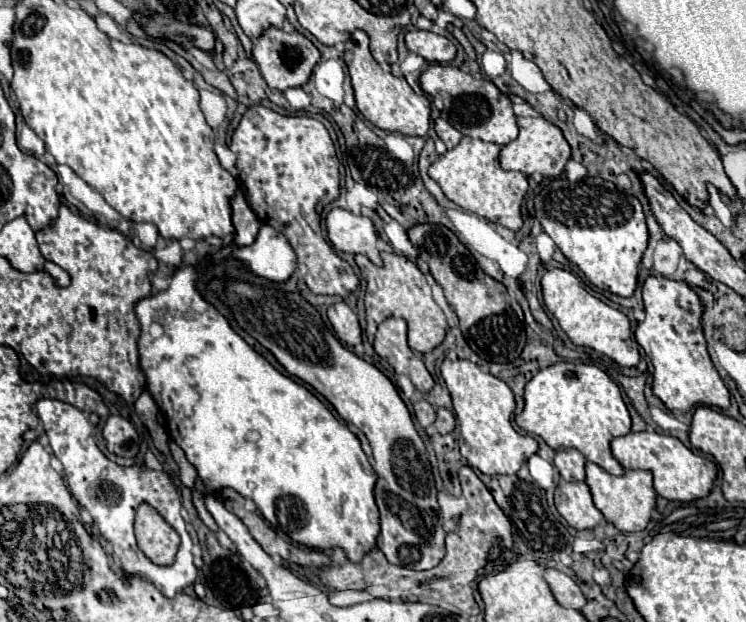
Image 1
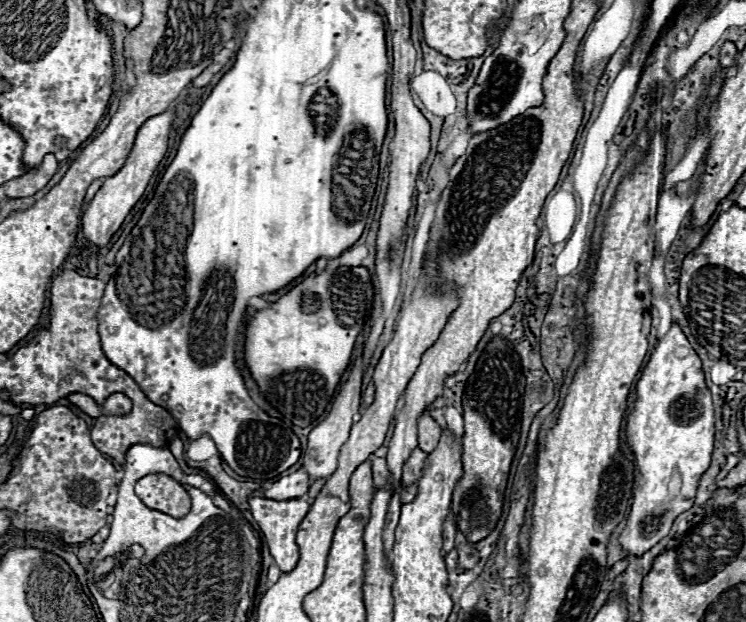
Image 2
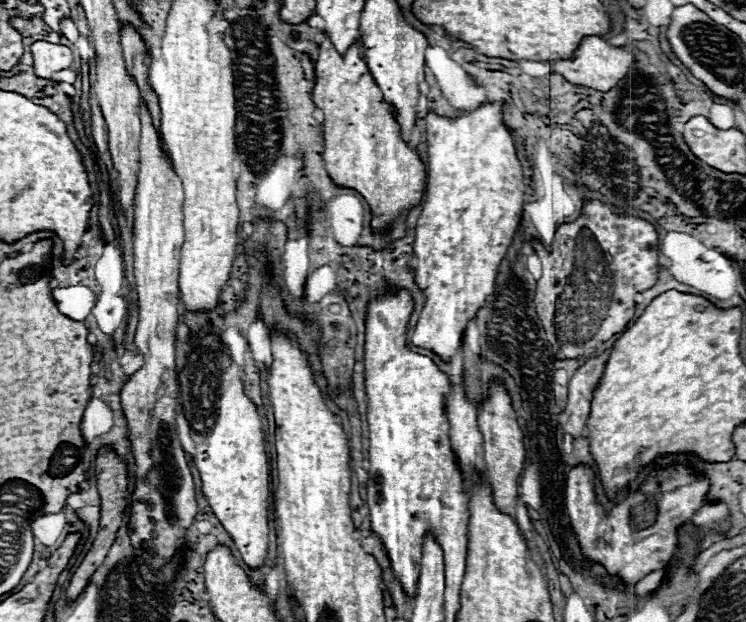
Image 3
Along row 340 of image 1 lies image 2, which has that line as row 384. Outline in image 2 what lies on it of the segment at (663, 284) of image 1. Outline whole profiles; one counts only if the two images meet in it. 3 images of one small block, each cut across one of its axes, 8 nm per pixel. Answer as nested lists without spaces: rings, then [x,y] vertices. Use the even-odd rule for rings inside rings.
[[[676,322],[656,344],[650,362],[636,384],[636,396],[638,398],[634,404],[634,414],[628,416],[626,424],[628,446],[636,454],[634,502],[628,516],[628,524],[620,534],[620,544],[630,556],[642,556],[646,550],[658,544],[670,532],[674,518],[692,506],[698,480],[708,470],[714,448],[714,406],[710,390],[704,382],[702,360]]]

